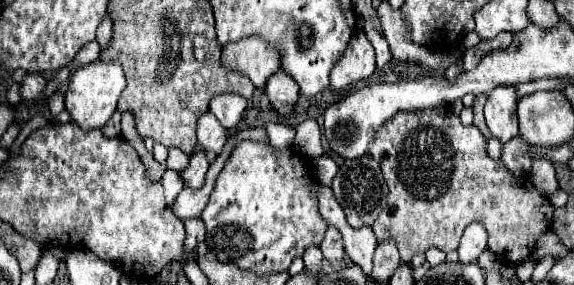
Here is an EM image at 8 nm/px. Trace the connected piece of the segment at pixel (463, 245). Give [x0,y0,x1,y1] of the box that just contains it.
[459,223,487,263]

